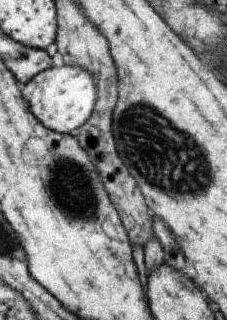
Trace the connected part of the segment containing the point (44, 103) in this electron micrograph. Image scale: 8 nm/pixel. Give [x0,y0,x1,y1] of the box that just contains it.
[22,65,97,134]

